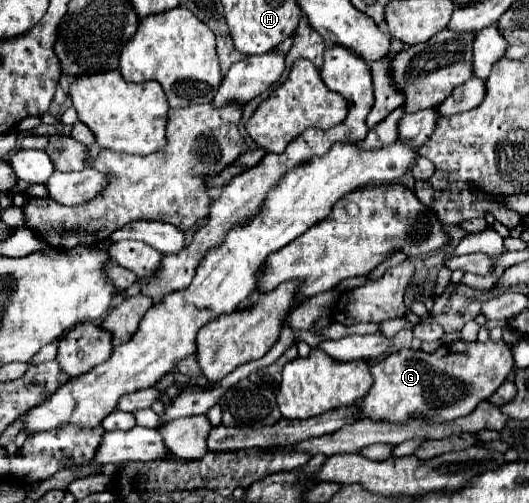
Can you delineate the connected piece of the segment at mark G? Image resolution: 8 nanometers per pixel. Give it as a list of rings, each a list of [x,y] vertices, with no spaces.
[[[499,340],[487,342],[451,342],[441,344],[433,354],[423,350],[397,350],[371,366],[373,386],[361,400],[357,420],[407,422],[407,418],[425,418],[425,422],[449,422],[471,414],[479,402],[487,400],[513,370],[509,346]]]

